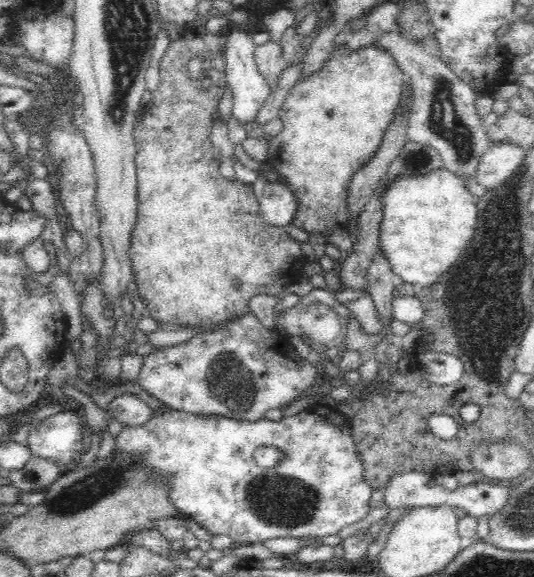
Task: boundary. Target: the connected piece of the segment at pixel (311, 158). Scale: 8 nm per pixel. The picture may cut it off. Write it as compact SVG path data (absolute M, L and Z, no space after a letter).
M344 45L338 47L338 49L333 48L332 60L327 64L327 67L317 75L311 76L304 80L297 80L297 82L288 90L285 100L278 110L278 117L281 118L283 122L283 128L277 136L270 140L268 156L266 162L271 163L282 178L285 178L287 183L291 185L294 189L295 194L299 199L299 210L295 214L295 218L292 220L291 225L295 226L304 231L315 232L315 234L322 234L323 236L329 236L333 234L337 228L341 230L348 230L348 225L353 216L351 216L351 210L349 208L349 184L353 180L353 176L367 164L373 160L373 156L377 154L381 144L383 144L383 138L385 138L387 130L395 118L395 112L399 108L399 102L401 102L401 96L403 93L403 81L407 77L398 68L394 56L387 50L383 48L377 48L377 46L367 46L367 48L361 48L353 54L346 54L344 52Z

